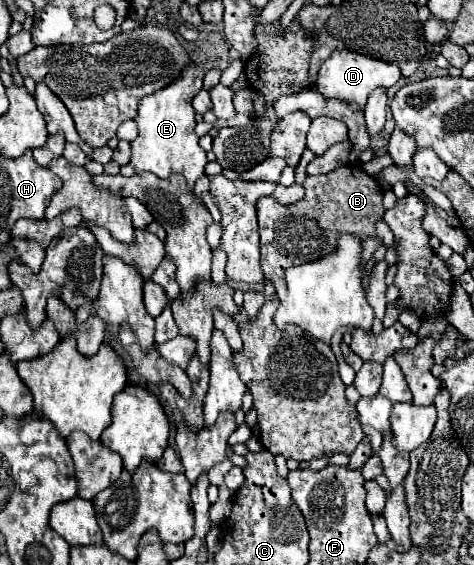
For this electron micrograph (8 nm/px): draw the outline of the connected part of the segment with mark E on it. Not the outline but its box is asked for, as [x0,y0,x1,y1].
[131,63,207,189]

